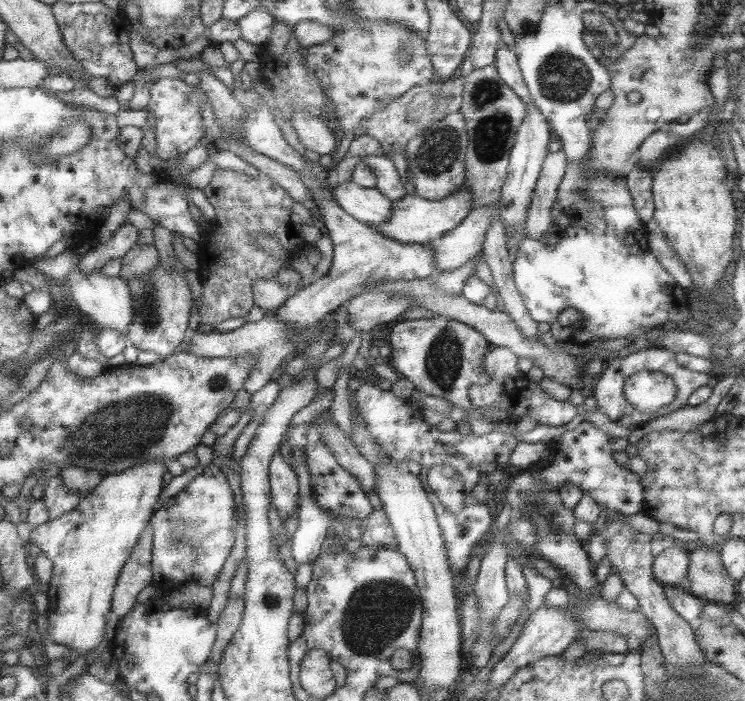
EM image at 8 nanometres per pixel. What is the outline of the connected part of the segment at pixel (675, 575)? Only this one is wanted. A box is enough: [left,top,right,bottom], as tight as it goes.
[654,544,690,587]

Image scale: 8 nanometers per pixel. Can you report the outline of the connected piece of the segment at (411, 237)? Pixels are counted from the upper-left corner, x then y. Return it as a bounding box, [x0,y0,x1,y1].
[375,184,473,245]

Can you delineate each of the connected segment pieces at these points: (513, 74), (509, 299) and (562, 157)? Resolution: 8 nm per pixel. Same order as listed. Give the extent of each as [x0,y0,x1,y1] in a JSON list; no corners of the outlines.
[[494,42,530,105],[481,220,540,339],[524,150,567,241]]

